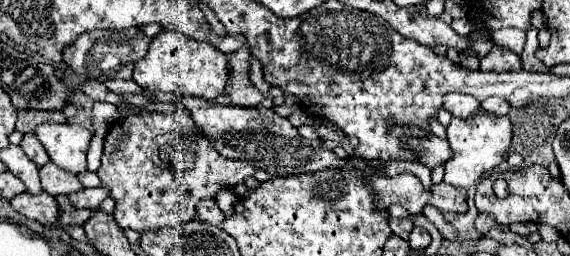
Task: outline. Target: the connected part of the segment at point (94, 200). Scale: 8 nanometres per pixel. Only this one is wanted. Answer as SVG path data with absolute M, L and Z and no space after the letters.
M94 187L94 189L80 189L72 193L70 201L78 209L96 209L106 197L108 197L108 191L104 187Z

